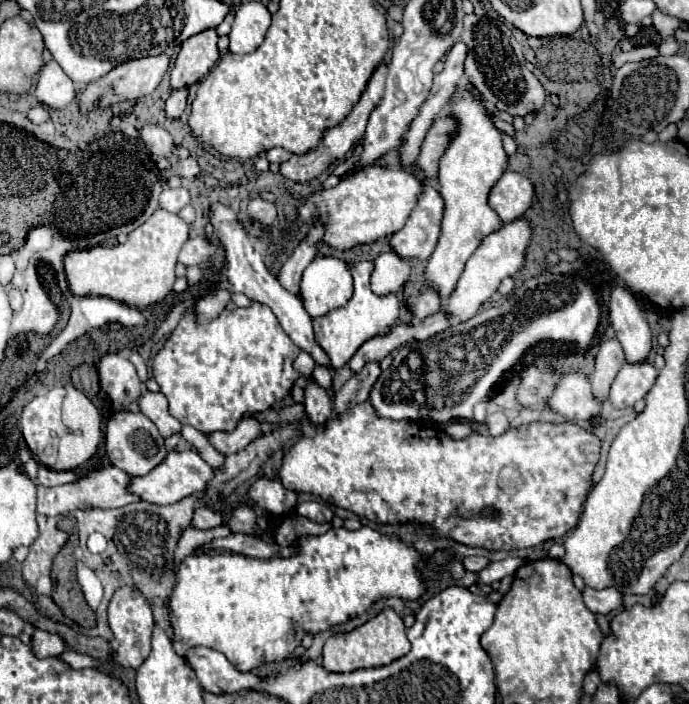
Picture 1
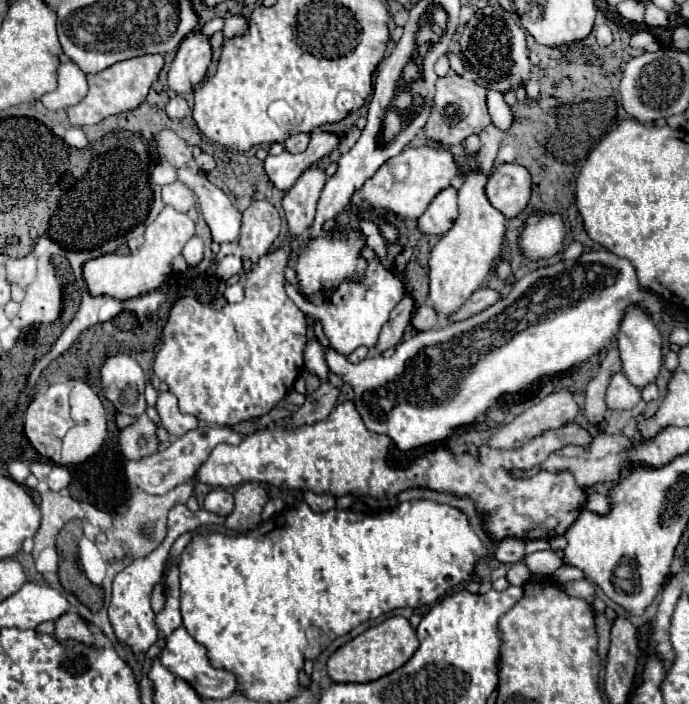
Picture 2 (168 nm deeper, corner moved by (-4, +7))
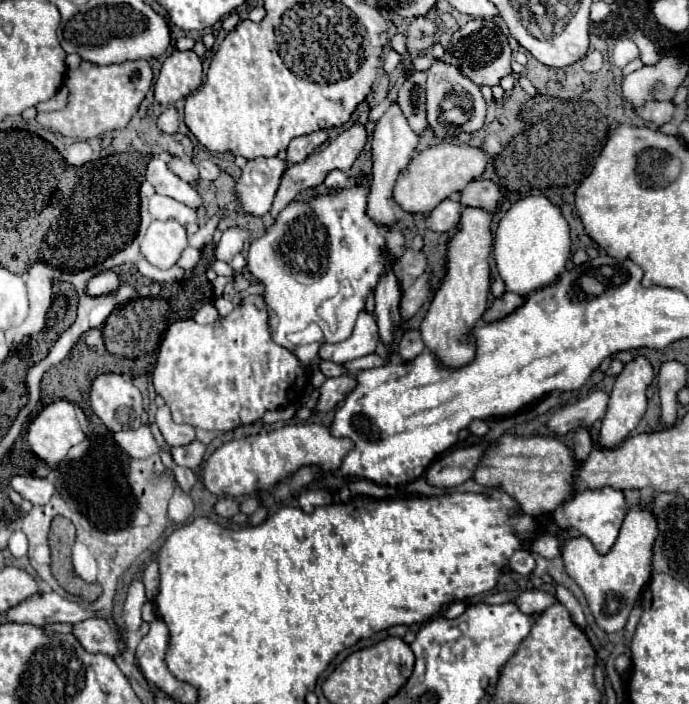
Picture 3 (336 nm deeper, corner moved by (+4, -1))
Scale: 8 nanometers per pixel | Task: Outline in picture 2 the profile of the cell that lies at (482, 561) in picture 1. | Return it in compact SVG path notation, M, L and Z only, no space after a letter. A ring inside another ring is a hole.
M505 538L495 552L495 560L503 564L515 564L521 562L523 558L525 558L525 542L517 538Z

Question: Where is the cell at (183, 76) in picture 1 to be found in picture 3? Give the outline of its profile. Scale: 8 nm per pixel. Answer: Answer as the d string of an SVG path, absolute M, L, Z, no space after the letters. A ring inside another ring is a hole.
M175 50L161 66L161 72L155 82L155 102L161 106L175 104L185 98L189 92L197 90L203 78L199 56L189 52Z

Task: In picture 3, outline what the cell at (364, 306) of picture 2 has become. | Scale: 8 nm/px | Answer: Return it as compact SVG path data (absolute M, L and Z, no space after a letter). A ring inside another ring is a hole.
M361 312L355 324L353 334L339 342L339 344L323 344L319 348L319 358L321 360L331 360L337 364L373 354L379 344L379 332L377 332L377 322L369 312Z

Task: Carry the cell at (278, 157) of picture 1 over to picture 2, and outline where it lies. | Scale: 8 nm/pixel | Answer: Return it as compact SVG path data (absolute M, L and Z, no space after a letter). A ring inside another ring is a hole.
M295 134L295 136L287 138L287 140L283 142L283 146L285 146L287 152L299 154L299 152L303 152L303 150L307 148L307 142L309 142L309 134Z

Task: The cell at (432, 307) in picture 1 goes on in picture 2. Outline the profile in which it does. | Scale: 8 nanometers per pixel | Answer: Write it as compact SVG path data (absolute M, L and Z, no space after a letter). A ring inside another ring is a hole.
M427 302L419 304L415 314L413 314L413 320L411 324L415 326L415 330L429 330L429 328L435 328L439 324L439 314L433 306L429 306Z

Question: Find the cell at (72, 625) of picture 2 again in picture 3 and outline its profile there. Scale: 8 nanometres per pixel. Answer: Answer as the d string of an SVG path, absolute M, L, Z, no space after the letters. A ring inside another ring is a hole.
M89 618L87 622L79 622L75 624L73 634L77 636L77 640L81 642L81 646L87 652L101 652L107 656L121 656L121 634L119 630L105 618Z

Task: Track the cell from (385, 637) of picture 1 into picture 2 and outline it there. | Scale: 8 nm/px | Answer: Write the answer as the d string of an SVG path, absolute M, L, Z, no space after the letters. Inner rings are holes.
M391 616L385 622L367 628L363 634L349 640L341 648L337 648L327 660L327 672L333 682L377 680L383 674L389 674L391 670L397 670L399 666L403 666L413 656L417 646L419 646L419 640L409 620L403 616Z

